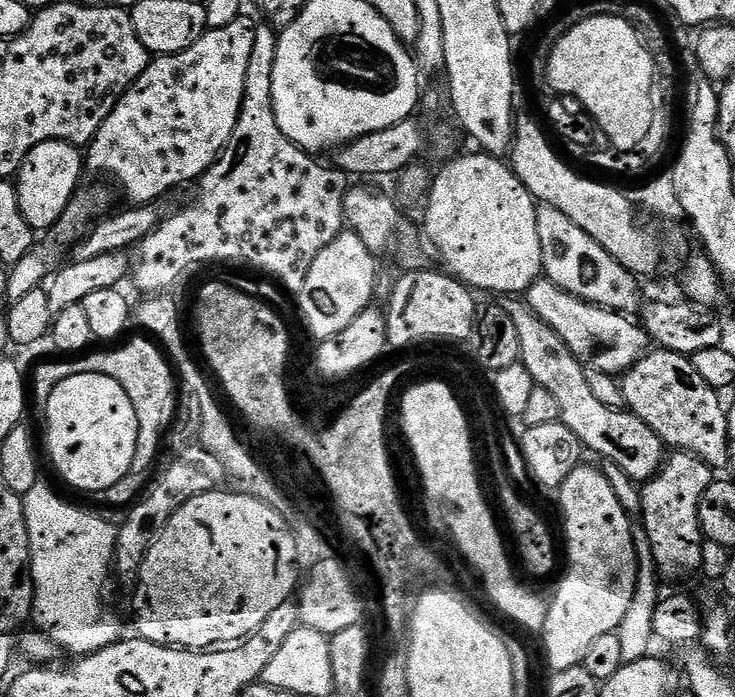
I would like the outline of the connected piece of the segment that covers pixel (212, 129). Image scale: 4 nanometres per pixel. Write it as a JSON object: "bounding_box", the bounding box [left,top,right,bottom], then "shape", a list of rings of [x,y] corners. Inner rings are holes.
{"bounding_box":[87,14,257,206],"shape":[[[241,14],[234,22],[230,22],[230,26],[208,28],[204,35],[198,38],[198,42],[194,42],[194,46],[190,46],[184,52],[175,52],[169,56],[156,56],[149,63],[148,69],[134,82],[134,86],[130,86],[128,93],[120,99],[118,106],[114,106],[110,118],[106,118],[106,122],[102,122],[98,134],[92,139],[91,144],[87,145],[87,171],[101,172],[102,175],[117,180],[120,183],[121,190],[132,199],[129,201],[136,206],[159,201],[161,199],[159,196],[166,195],[171,188],[176,188],[179,184],[188,184],[191,180],[192,183],[199,181],[200,177],[208,171],[208,167],[219,160],[220,153],[224,151],[224,148],[230,142],[230,134],[234,134],[234,126],[238,122],[238,114],[246,90],[246,66],[250,63],[250,50],[254,50],[256,25],[257,21],[255,19],[251,20],[248,14]]]}

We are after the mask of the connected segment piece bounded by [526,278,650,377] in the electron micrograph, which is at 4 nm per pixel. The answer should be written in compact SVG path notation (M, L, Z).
M541 278L535 280L526 293L528 309L558 338L562 338L564 345L574 354L585 368L602 370L606 374L619 377L629 372L637 362L649 351L650 337L635 319L629 318L622 312L611 312L609 308L598 308L594 304L588 304L585 300L579 300L574 294L563 292L552 280Z

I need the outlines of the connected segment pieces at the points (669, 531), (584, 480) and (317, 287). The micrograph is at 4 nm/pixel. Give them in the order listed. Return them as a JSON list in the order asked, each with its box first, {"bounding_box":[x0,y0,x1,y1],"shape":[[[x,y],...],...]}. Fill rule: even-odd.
[{"bounding_box":[639,451,713,580],"shape":[[[673,451],[660,471],[643,485],[639,515],[644,516],[643,535],[654,550],[657,573],[668,580],[684,580],[697,575],[702,562],[704,532],[700,528],[702,494],[712,484],[713,469],[690,452]]]},{"bounding_box":[542,466,637,670],"shape":[[[581,466],[559,488],[564,536],[568,539],[568,573],[550,596],[548,617],[542,629],[544,656],[549,669],[570,670],[583,665],[590,646],[601,636],[620,627],[636,589],[637,537],[632,537],[633,517],[618,502],[618,494],[599,467]]]},{"bounding_box":[298,230,377,341],"shape":[[[350,230],[340,232],[338,238],[334,238],[334,242],[314,258],[314,266],[310,266],[310,274],[306,274],[298,300],[304,324],[317,336],[317,341],[337,336],[370,307],[372,295],[376,292],[376,264],[377,257],[366,250],[362,238]]]}]

